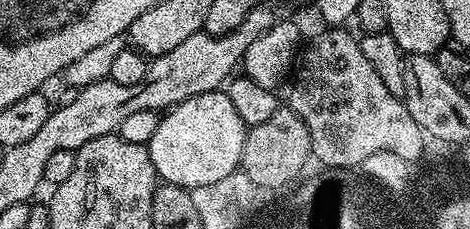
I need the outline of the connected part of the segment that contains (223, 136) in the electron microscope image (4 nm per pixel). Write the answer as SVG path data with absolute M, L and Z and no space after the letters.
M221 89L204 92L200 96L192 96L176 106L171 106L159 117L156 132L152 132L148 143L152 164L163 183L182 186L188 191L201 186L216 186L225 183L229 179L226 177L233 170L237 171L241 167L247 129L244 120L240 120L236 108L232 105L232 100L228 100L228 96Z

